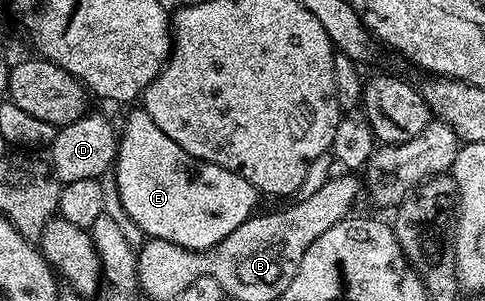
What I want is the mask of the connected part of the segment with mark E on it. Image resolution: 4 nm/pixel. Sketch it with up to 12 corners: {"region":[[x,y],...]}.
{"region":[[129,109],[112,177],[143,237],[204,252],[255,215],[240,174]]}

